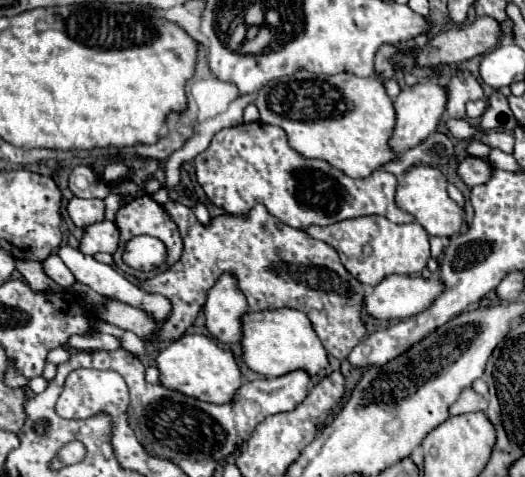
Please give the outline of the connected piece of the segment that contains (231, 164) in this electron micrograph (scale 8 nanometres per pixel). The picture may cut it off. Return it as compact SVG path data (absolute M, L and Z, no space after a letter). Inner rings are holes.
M263 122L239 124L239 126L223 128L221 132L217 132L211 140L211 146L195 158L195 170L197 170L197 182L201 184L201 188L209 196L209 200L229 214L245 214L251 206L263 204L269 212L279 212L277 214L279 220L283 220L287 224L295 224L295 228L301 228L301 230L305 230L311 224L327 226L327 224L335 224L335 222L341 222L347 218L359 218L359 216L371 216L371 214L385 216L397 224L415 222L413 214L401 210L395 204L395 186L397 184L395 184L393 174L389 174L385 170L375 170L367 178L345 176L341 170L329 166L327 162L301 158L301 154L297 154L287 144L287 136L279 126L269 126Z

